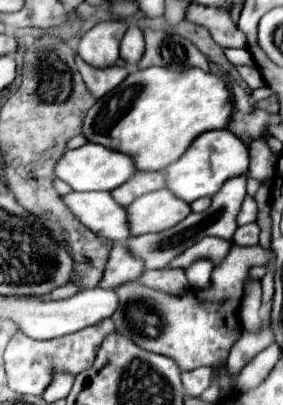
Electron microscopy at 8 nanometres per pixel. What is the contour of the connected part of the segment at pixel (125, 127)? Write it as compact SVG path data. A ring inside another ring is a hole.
M134 69L118 89L90 107L82 133L92 143L132 155L140 171L158 171L178 161L188 143L200 133L226 129L232 121L232 111L234 105L226 83L212 73L202 69Z

